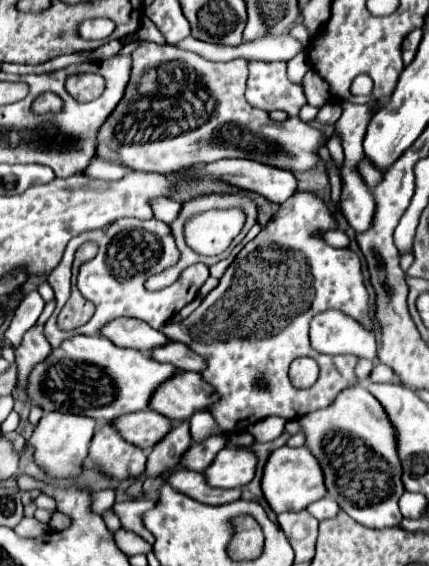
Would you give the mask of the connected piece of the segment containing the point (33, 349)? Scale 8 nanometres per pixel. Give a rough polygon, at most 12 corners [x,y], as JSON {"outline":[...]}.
{"outline":[[42,326],[24,334],[16,348],[16,386],[26,390],[30,368],[50,354]]}

